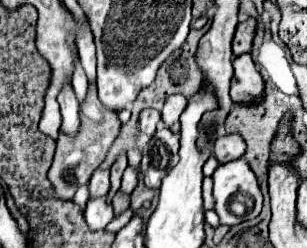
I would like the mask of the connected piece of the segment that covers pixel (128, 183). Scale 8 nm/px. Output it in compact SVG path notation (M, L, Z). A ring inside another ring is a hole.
M130 165L126 167L126 171L122 175L122 191L124 193L132 193L134 191L134 187L138 183L138 175L140 175L140 171L136 167L130 167Z

